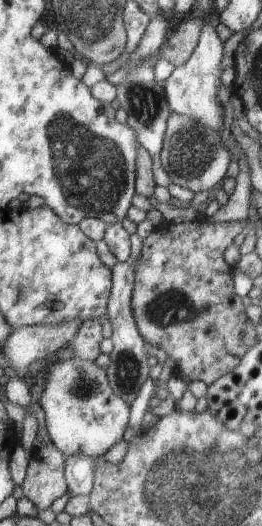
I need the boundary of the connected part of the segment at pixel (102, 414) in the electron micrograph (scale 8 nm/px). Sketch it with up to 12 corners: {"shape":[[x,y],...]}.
{"shape":[[74,357],[46,365],[39,404],[62,454],[96,459],[131,408],[107,371]]}

